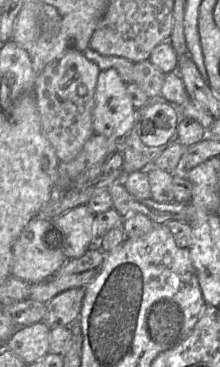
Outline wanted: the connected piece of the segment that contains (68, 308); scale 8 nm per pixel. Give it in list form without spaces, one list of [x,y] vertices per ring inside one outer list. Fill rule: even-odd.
[[[71,288],[54,296],[46,303],[46,314],[42,322],[50,329],[77,323],[84,294],[83,288]]]

